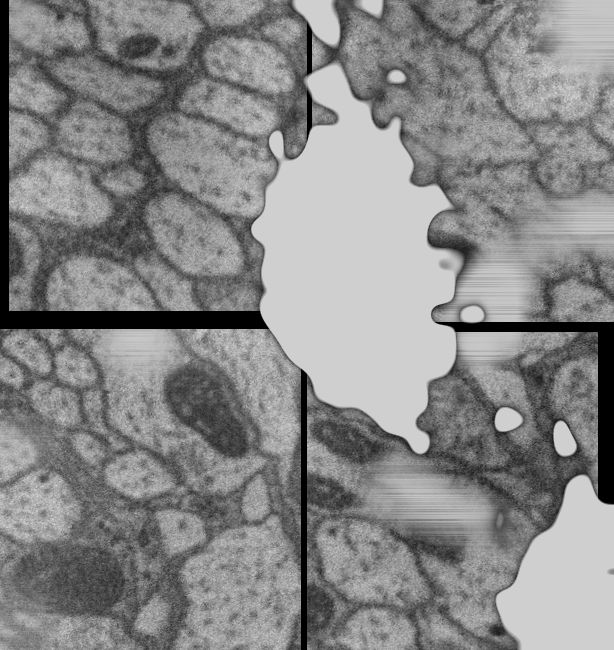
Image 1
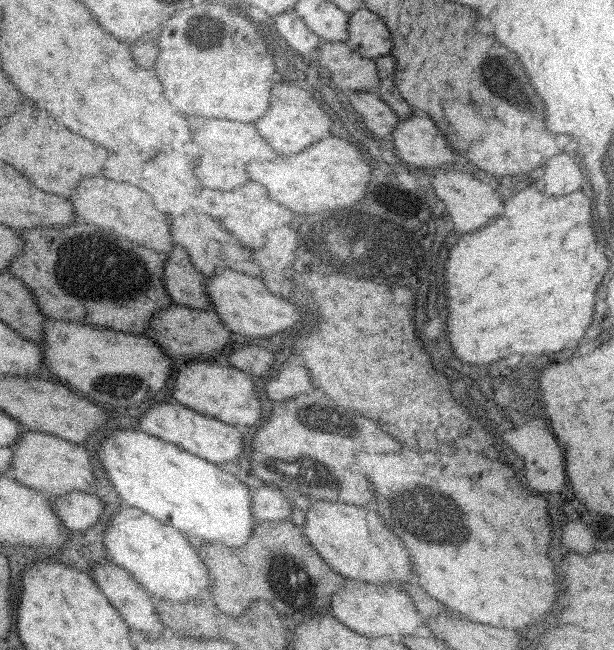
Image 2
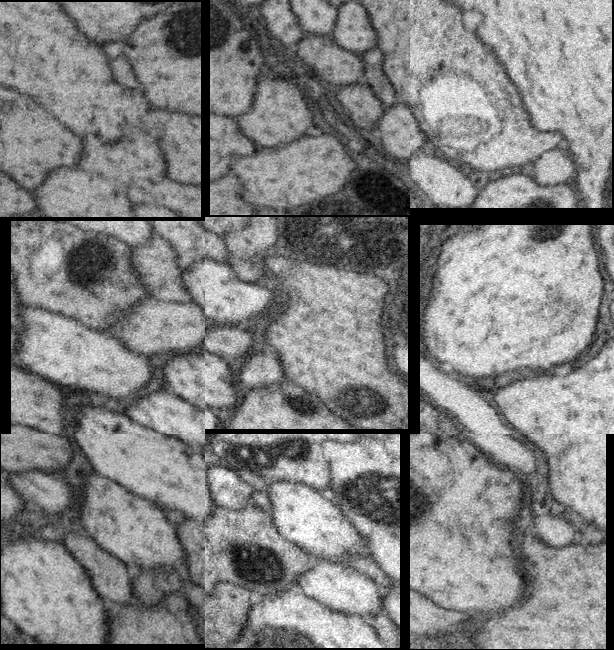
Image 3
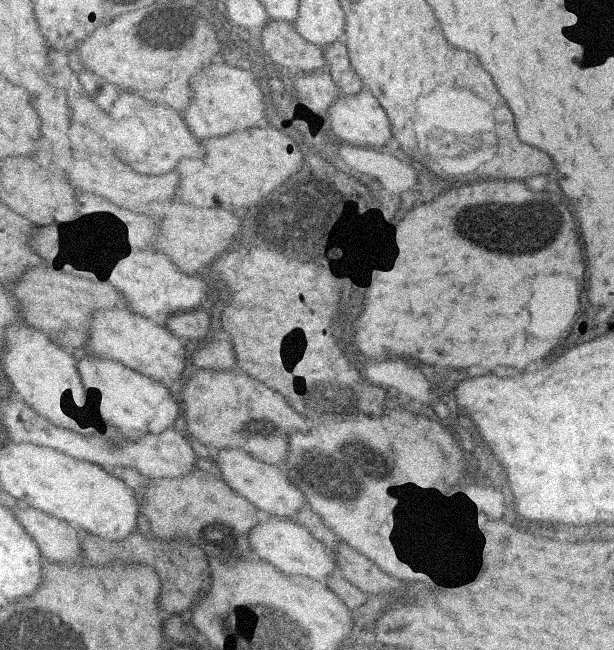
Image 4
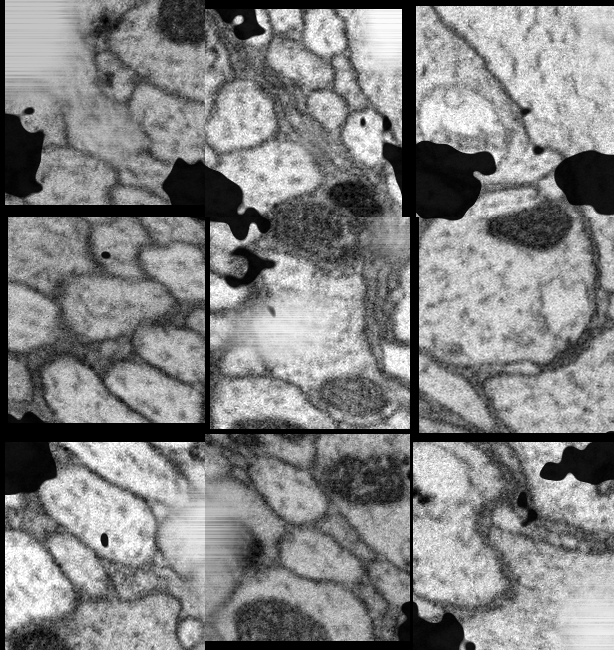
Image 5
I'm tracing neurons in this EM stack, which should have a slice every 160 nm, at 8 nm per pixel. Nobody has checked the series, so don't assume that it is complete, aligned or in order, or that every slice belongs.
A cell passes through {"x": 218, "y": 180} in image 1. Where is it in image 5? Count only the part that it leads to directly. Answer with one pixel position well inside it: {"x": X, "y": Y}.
{"x": 76, "y": 395}

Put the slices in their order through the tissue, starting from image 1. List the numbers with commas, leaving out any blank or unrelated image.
1, 2, 3, 5, 4

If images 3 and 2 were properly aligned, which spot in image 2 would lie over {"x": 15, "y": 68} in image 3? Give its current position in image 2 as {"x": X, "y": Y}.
{"x": 19, "y": 66}

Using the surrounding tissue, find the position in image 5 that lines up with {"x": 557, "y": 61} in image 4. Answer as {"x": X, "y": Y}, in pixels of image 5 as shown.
{"x": 563, "y": 66}

